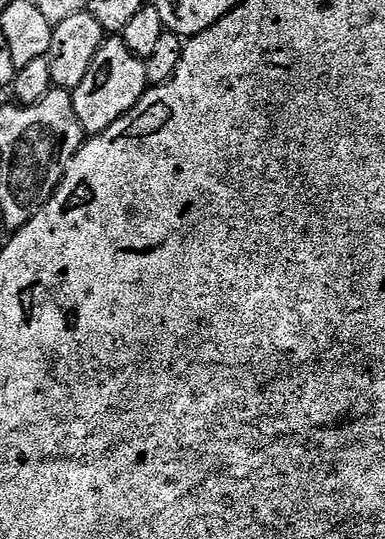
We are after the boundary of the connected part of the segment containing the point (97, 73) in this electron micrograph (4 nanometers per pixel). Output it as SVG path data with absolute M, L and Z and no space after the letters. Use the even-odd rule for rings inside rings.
M124 44L101 46L91 64L91 72L87 72L81 87L72 91L77 119L88 135L99 136L136 109L148 88L145 62L137 57L129 46Z

